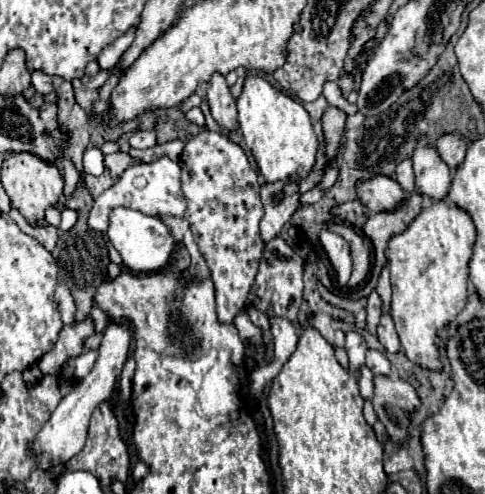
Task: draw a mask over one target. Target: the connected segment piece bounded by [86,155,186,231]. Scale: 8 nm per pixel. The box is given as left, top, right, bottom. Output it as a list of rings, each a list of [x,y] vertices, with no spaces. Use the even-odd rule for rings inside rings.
[[[158,157],[152,163],[132,163],[118,181],[104,191],[92,205],[88,213],[88,227],[94,231],[106,231],[108,229],[108,215],[112,207],[130,207],[136,211],[142,211],[146,215],[184,215],[186,201],[180,191],[180,167],[170,157]]]

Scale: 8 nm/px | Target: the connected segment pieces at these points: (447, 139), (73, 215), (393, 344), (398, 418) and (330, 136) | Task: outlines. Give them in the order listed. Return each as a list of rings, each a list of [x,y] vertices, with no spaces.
[[[444,133],[436,141],[436,149],[438,149],[440,157],[448,163],[448,167],[452,171],[458,163],[462,163],[462,159],[466,155],[466,147],[468,147],[468,139],[460,133]]]
[[[64,209],[64,211],[60,211],[60,231],[72,229],[76,225],[76,221],[78,221],[78,215],[80,213],[76,209]]]
[[[382,313],[380,317],[380,323],[378,323],[378,341],[386,347],[388,353],[396,353],[400,351],[400,341],[398,341],[398,333],[394,329],[394,323],[392,323],[392,317],[388,313]]]
[[[386,375],[374,377],[374,409],[378,419],[386,425],[390,439],[404,441],[408,437],[408,415],[420,405],[412,385],[404,379],[390,379]]]
[[[328,107],[324,111],[322,117],[322,129],[326,135],[326,155],[332,157],[336,155],[338,147],[340,147],[340,139],[344,133],[344,123],[346,123],[346,113],[336,109],[336,107]]]

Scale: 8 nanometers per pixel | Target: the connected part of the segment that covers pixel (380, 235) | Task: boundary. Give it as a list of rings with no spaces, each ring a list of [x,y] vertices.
[[[412,193],[406,195],[404,201],[398,203],[396,209],[392,211],[382,211],[382,213],[374,213],[366,225],[364,225],[364,233],[368,235],[368,239],[374,245],[374,267],[372,267],[372,275],[370,281],[360,289],[360,291],[352,291],[352,299],[360,299],[360,297],[368,297],[370,291],[376,289],[376,279],[380,275],[380,269],[386,261],[384,253],[386,253],[386,245],[388,239],[396,233],[402,233],[412,219],[418,215],[418,211],[422,209],[422,195],[420,193]]]

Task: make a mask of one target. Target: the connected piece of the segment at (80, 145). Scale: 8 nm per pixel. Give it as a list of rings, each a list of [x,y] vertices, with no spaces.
[[[54,77],[54,91],[58,95],[58,123],[72,133],[68,143],[68,155],[72,157],[72,163],[76,165],[78,173],[84,175],[82,169],[82,155],[86,151],[86,145],[90,143],[90,131],[88,131],[88,117],[84,109],[74,101],[72,83]]]

